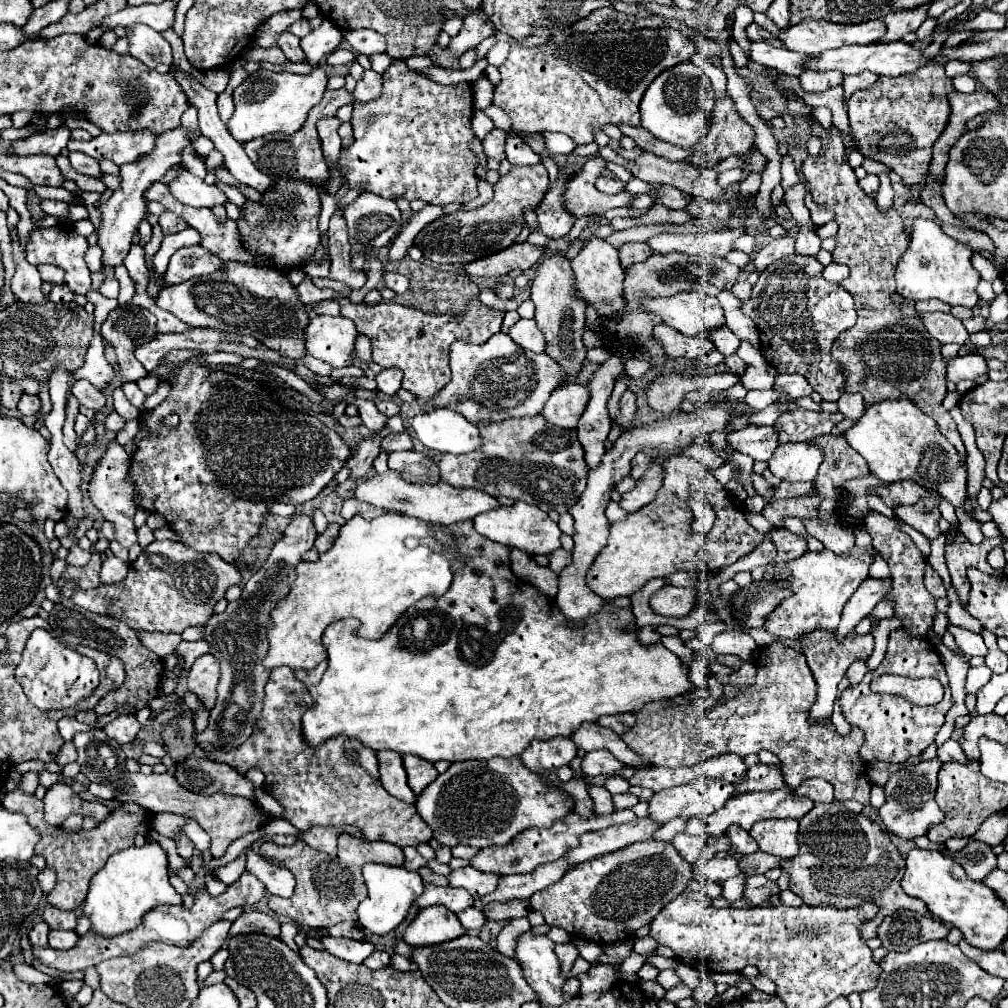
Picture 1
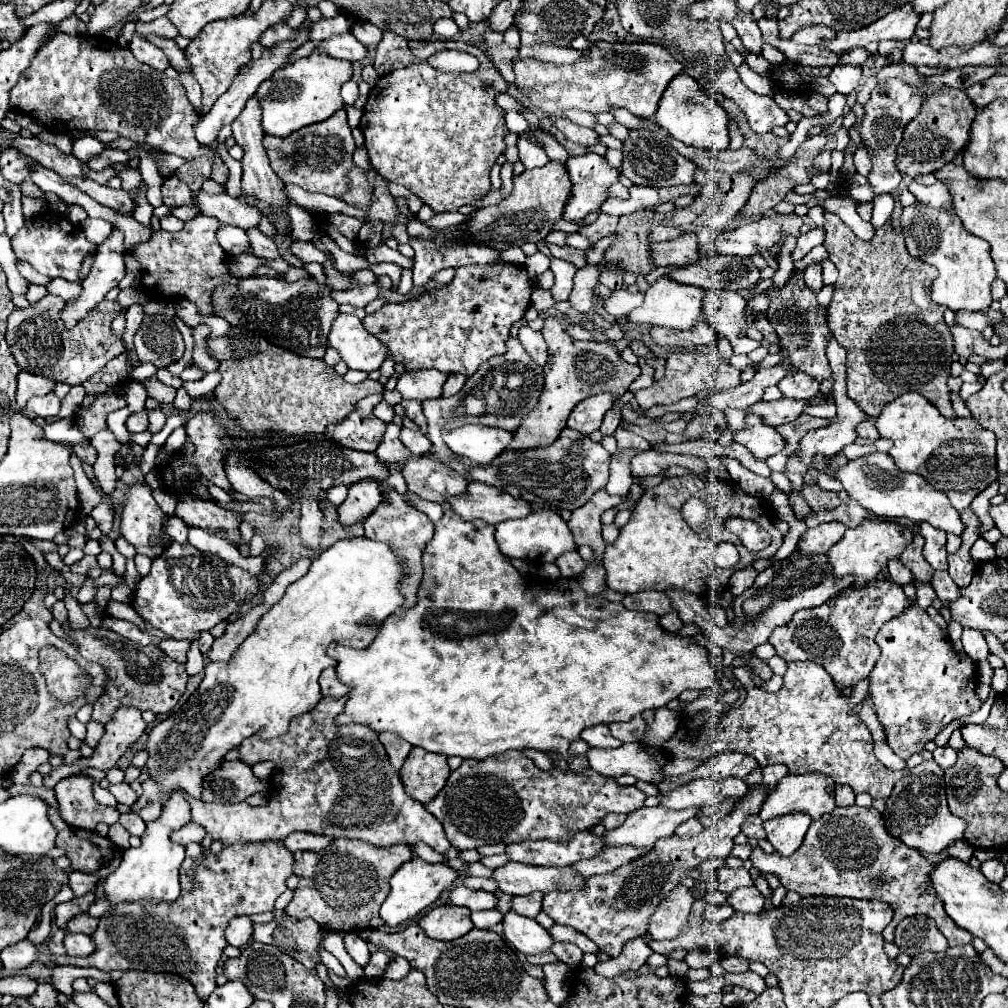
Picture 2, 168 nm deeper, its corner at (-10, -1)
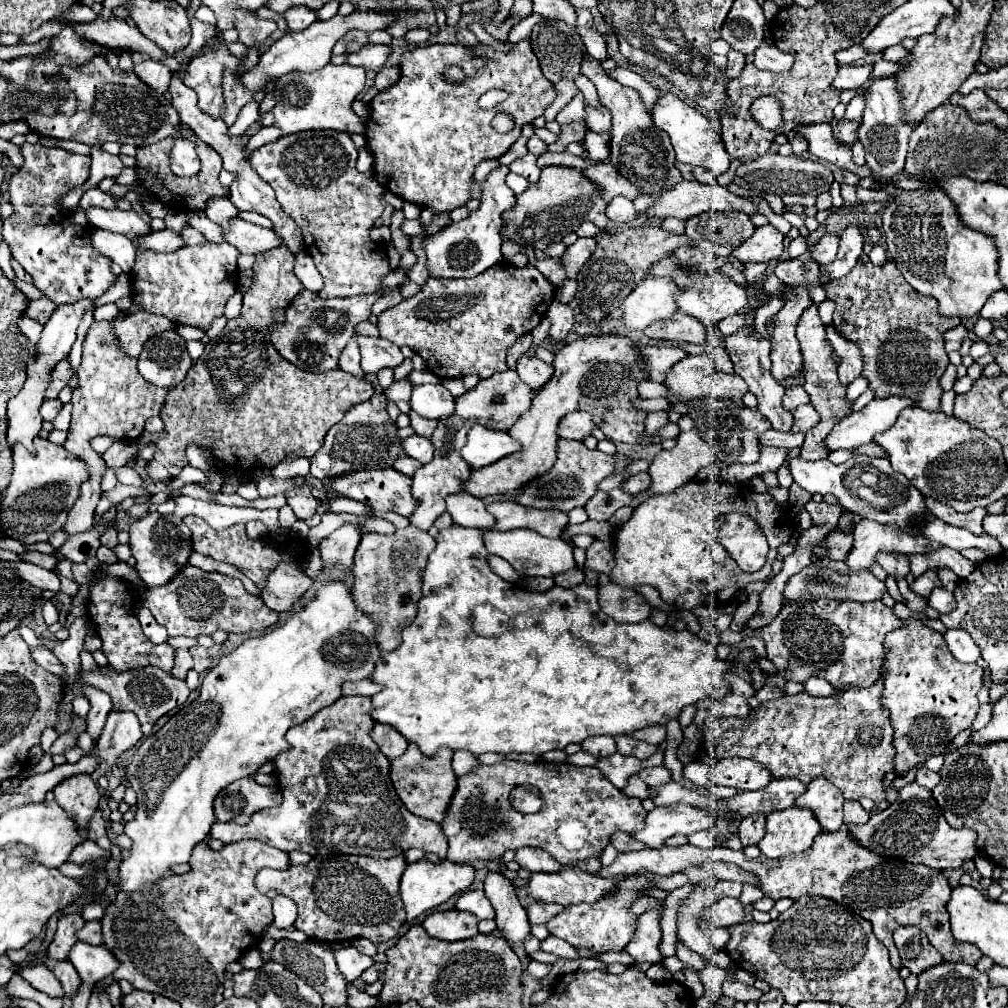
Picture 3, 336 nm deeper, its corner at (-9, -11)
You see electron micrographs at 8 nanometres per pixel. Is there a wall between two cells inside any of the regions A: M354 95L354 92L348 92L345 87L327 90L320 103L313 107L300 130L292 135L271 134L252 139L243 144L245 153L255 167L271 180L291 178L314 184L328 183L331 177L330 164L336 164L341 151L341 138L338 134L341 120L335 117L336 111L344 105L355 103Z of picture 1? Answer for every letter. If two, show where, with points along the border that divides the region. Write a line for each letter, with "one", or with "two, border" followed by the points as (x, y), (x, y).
A: two, border (334, 116), (322, 116), (315, 123), (323, 157), (330, 163)

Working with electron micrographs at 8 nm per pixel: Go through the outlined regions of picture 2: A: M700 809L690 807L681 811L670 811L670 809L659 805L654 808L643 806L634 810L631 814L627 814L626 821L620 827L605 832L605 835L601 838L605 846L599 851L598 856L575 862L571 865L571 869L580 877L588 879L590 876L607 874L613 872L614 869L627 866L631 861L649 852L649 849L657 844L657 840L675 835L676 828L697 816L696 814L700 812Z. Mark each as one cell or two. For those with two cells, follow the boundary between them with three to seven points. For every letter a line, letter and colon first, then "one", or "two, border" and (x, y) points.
A: two, border (605, 845), (620, 846), (630, 844), (648, 849)

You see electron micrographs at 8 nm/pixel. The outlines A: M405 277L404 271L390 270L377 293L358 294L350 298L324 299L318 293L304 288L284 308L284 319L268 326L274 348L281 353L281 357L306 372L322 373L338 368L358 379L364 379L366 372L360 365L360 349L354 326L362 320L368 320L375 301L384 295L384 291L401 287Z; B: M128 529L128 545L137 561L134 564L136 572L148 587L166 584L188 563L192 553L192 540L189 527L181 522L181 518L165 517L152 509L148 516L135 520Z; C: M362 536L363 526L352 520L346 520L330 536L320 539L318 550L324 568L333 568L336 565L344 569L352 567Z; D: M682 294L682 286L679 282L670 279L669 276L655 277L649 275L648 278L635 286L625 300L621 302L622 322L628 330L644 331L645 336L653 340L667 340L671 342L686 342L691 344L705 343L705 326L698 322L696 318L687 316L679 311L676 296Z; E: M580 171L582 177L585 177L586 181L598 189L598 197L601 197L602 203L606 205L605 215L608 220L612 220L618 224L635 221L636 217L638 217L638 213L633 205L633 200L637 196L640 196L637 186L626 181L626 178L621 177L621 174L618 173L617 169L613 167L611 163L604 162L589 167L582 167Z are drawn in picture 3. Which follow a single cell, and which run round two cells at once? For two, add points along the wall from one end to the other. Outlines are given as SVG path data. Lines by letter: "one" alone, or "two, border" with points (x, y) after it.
A: two, border (354, 336), (348, 340), (341, 350), (337, 359), (338, 367)
B: one
C: one
D: two, border (678, 311), (671, 320), (655, 321), (644, 331)
E: two, border (632, 201), (623, 195), (617, 194), (608, 205)

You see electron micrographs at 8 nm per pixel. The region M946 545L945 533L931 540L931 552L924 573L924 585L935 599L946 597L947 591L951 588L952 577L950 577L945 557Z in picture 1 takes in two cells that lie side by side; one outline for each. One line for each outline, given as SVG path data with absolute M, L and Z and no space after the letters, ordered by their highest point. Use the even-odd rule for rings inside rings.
M941 533L935 540L931 540L931 552L927 564L931 565L937 573L942 575L941 578L945 581L945 588L948 591L951 588L952 577L950 577L950 571L948 571L948 564L946 563L946 545L947 539L945 533Z
M927 564L924 573L924 585L935 599L947 596L947 590L944 583L945 581L941 577L942 575L937 573L931 565Z

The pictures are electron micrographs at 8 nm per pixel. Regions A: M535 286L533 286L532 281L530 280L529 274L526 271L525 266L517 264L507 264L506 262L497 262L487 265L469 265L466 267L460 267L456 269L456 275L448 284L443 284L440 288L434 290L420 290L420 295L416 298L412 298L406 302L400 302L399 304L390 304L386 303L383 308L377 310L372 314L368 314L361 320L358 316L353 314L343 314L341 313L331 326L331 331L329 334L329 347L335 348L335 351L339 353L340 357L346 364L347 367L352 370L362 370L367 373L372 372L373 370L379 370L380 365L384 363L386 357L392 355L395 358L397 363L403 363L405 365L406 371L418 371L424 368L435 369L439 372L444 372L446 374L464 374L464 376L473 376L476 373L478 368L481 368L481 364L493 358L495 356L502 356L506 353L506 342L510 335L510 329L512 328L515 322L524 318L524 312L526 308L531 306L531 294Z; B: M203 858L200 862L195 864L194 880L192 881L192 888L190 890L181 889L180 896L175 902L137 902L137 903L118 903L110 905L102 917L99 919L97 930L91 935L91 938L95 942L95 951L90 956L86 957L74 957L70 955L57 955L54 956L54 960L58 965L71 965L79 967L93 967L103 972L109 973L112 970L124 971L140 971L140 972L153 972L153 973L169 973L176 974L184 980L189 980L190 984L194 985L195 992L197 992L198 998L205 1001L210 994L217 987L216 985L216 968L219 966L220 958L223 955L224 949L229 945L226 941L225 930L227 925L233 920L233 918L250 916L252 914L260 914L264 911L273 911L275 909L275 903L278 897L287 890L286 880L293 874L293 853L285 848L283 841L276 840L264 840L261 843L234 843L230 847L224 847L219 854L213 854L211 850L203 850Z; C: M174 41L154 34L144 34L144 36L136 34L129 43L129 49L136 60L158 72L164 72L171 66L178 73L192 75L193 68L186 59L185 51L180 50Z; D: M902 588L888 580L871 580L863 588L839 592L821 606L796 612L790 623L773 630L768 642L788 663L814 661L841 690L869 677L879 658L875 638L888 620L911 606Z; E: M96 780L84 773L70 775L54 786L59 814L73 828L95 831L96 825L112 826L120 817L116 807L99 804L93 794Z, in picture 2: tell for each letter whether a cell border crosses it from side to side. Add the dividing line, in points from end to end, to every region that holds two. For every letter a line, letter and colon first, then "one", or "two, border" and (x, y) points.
A: two, border (361, 320), (362, 325), (386, 348), (388, 355)
B: one
C: two, border (142, 36), (155, 44), (171, 65)
D: one
E: one

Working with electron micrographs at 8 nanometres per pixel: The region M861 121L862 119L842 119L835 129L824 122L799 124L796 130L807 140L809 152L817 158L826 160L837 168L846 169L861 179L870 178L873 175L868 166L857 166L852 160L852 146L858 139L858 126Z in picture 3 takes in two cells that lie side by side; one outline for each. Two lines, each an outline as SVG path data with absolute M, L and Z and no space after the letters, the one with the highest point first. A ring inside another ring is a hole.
M862 119L854 121L840 120L834 129L834 139L840 144L852 149L853 143L858 139L858 126Z
M824 122L799 124L796 130L807 140L809 152L817 158L826 160L837 168L846 169L861 179L873 177L867 165L857 166L853 163L852 149L834 139L834 129L831 124Z

